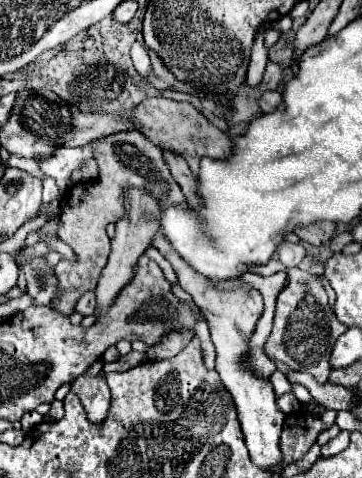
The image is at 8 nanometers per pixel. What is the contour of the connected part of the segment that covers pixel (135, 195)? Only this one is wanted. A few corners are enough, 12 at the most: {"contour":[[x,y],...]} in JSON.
{"contour":[[130,188],[96,286],[96,318],[134,278],[158,230],[156,200]]}

